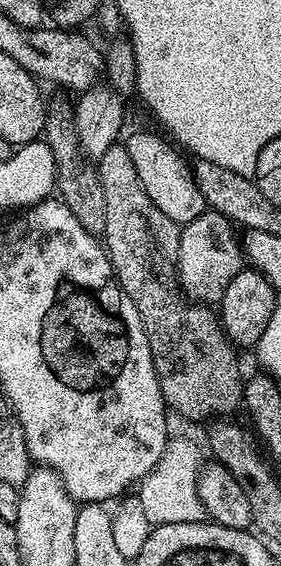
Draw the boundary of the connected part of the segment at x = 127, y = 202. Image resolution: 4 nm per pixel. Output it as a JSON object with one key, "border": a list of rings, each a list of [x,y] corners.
{"border":[[[115,144],[112,148],[108,148],[108,152],[104,152],[104,156],[100,156],[100,160],[96,164],[96,169],[100,184],[104,188],[104,209],[107,211],[104,219],[104,224],[106,225],[104,249],[110,256],[110,263],[114,269],[114,274],[118,278],[120,288],[128,296],[128,300],[132,300],[132,304],[136,304],[136,312],[140,312],[140,320],[144,324],[146,335],[148,336],[148,348],[152,352],[152,364],[156,368],[160,392],[164,396],[167,407],[169,407],[173,413],[175,410],[180,417],[187,418],[190,422],[202,422],[205,418],[210,418],[209,420],[222,420],[227,416],[233,415],[230,413],[232,413],[237,406],[239,409],[244,402],[242,397],[244,377],[242,378],[241,372],[238,371],[239,351],[222,330],[219,315],[215,313],[215,311],[213,314],[213,312],[210,311],[213,309],[211,309],[209,305],[195,304],[193,301],[187,300],[180,289],[178,280],[178,253],[180,252],[180,236],[182,235],[182,231],[179,223],[168,220],[168,216],[164,216],[164,212],[160,212],[160,208],[156,208],[152,204],[152,196],[148,196],[148,192],[144,192],[144,184],[140,184],[140,180],[136,176],[136,167],[132,165],[132,156],[128,156],[125,145]]]}

